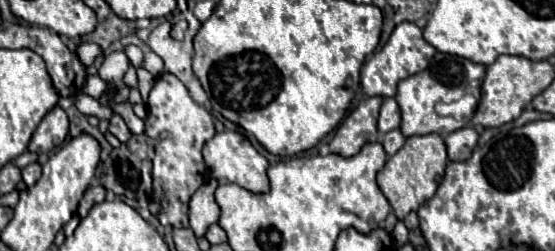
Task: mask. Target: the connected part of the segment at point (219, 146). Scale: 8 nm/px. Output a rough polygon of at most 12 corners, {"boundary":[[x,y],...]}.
{"boundary":[[215,134],[203,158],[213,178],[269,192],[269,162],[245,134]]}

